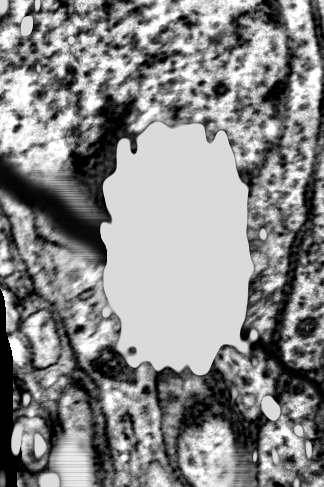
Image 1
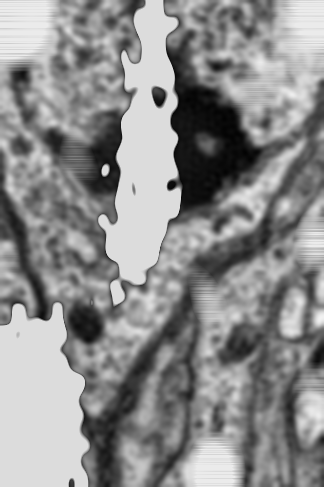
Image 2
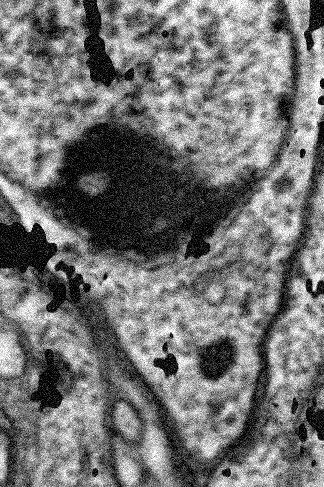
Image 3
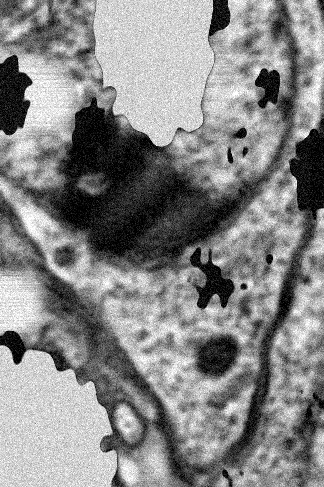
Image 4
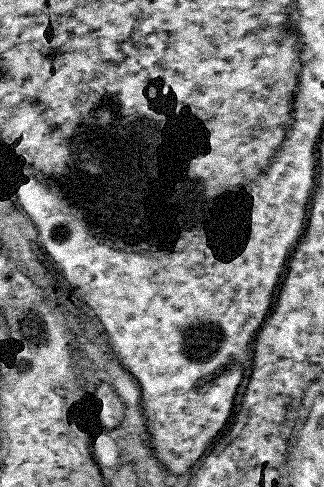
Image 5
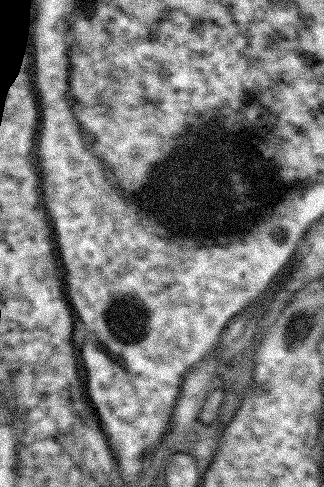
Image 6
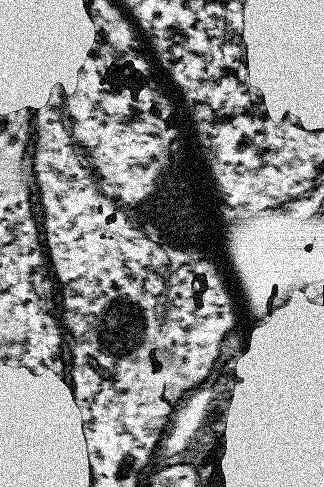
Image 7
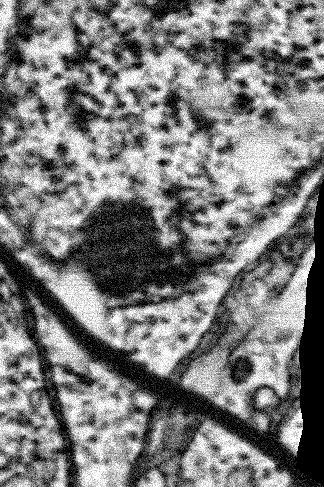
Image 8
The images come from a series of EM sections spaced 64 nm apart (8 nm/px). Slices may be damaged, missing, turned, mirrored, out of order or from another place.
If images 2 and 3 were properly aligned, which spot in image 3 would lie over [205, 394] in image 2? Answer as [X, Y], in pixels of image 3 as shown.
[97, 432]

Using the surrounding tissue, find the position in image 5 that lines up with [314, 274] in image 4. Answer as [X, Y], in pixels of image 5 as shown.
[306, 269]

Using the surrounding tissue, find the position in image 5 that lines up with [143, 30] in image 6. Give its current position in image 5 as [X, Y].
[225, 48]

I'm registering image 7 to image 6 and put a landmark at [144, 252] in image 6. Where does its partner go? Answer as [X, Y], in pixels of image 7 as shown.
[146, 261]

